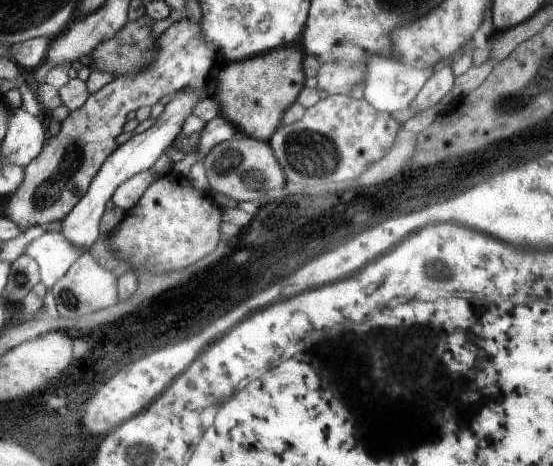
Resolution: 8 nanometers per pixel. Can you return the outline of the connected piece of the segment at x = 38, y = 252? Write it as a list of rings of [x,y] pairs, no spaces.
[[[44,231],[41,236],[34,238],[24,249],[38,264],[40,282],[47,288],[52,288],[55,279],[71,266],[71,263],[83,252],[84,247],[74,245],[64,235],[57,232]]]

